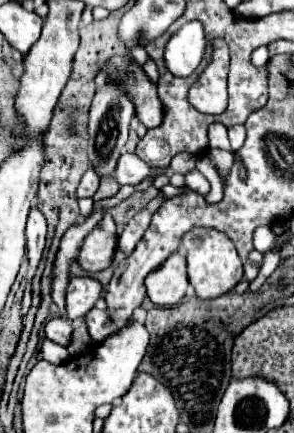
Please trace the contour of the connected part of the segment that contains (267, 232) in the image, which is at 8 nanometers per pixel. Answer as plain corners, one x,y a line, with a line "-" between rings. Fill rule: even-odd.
258,227
256,233
254,233
254,249
260,251
260,253
266,253
270,251
276,243
274,243
274,233
270,227

